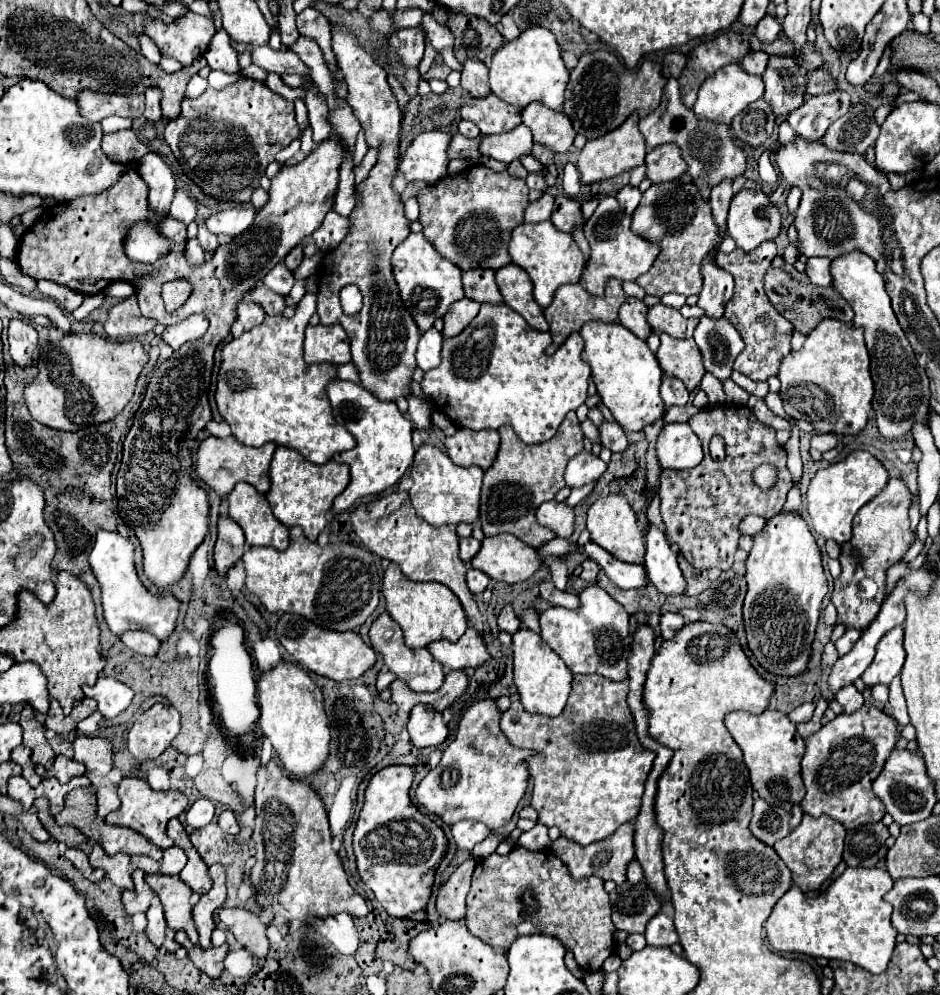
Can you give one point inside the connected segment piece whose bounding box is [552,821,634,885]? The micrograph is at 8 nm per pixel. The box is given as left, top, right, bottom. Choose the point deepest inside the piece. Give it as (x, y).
(608, 858)

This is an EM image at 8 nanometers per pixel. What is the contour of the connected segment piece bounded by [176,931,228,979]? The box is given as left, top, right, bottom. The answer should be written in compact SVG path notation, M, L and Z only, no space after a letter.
M184 931L176 933L176 939L188 949L188 957L194 961L194 965L204 971L206 975L210 975L212 979L216 979L222 969L224 969L224 957L228 953L228 945L224 943L222 947L210 947L210 949L200 949L198 945L192 945L186 937Z

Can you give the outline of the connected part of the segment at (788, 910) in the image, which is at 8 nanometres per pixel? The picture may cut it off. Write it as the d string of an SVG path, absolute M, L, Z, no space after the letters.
M848 867L828 889L818 895L806 895L796 885L792 885L784 897L774 905L764 927L768 931L768 941L773 951L778 953L804 953L810 957L840 959L850 961L870 973L882 973L892 957L898 931L890 923L892 905L884 901L886 891L892 889L892 879L884 869L864 869Z

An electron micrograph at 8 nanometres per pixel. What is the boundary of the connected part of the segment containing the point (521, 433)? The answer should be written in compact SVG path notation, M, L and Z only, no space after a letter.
M484 303L484 305L480 307L480 313L474 317L474 321L472 321L460 335L450 337L450 339L444 339L444 345L442 345L442 361L440 361L440 365L438 365L436 369L430 369L430 371L424 373L424 379L422 379L420 387L422 387L424 395L434 401L436 409L438 409L440 413L444 413L448 419L452 419L456 427L468 427L468 429L472 429L472 431L480 431L480 429L500 429L502 425L510 425L510 427L516 431L516 435L518 435L524 443L528 443L528 445L544 443L544 441L548 441L548 439L554 437L554 433L558 431L558 427L560 427L560 423L564 421L566 413L568 413L568 411L576 411L576 409L586 401L586 397L588 397L588 379L590 379L590 365L582 359L584 339L582 339L578 333L572 333L572 335L566 339L566 343L564 343L552 357L544 353L550 343L552 343L550 333L542 333L542 331L532 329L532 327L524 321L524 317L518 315L516 311L512 311L506 303L502 303L502 305L486 305L486 303Z

